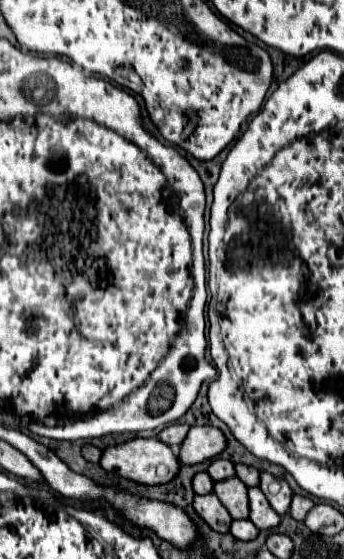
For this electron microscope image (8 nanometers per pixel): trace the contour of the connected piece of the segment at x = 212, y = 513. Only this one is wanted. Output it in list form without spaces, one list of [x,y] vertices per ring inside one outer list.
[[[196,495],[194,497],[194,511],[218,533],[228,533],[228,527],[232,523],[232,517],[222,507],[218,497],[212,495]]]

